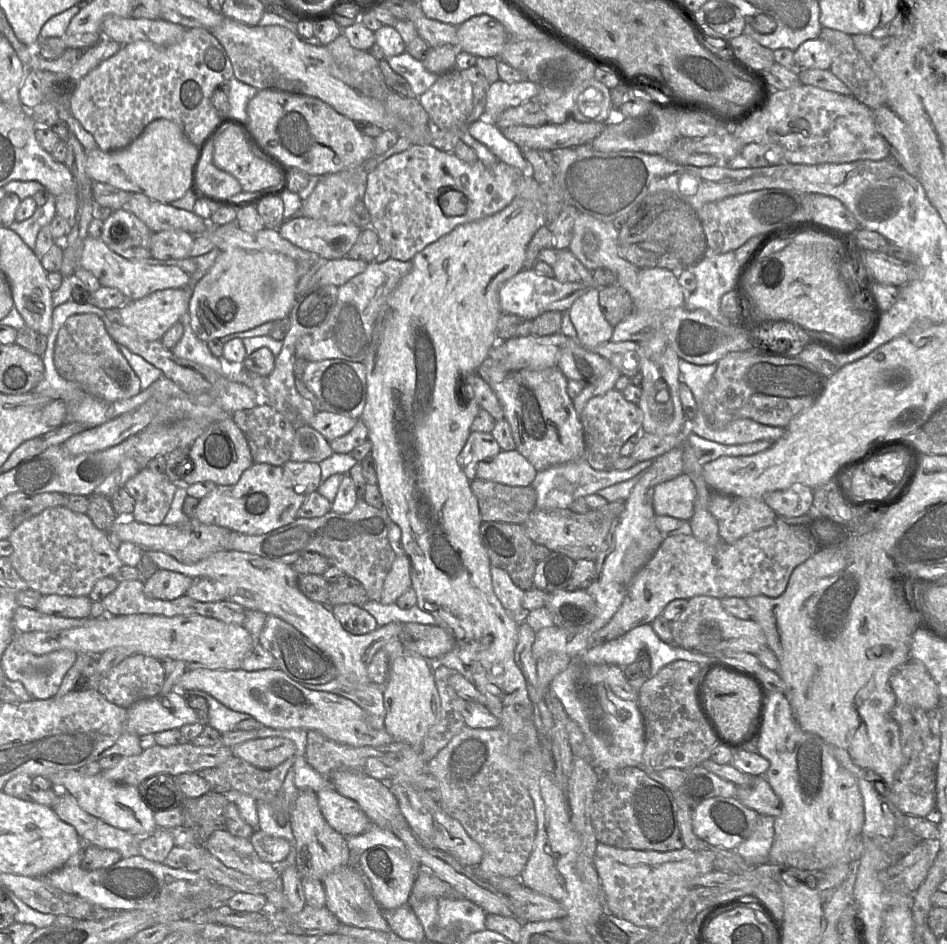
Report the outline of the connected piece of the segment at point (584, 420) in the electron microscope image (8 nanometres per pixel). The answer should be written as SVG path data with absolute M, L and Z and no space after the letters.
M615 389L589 399L579 417L584 430L585 459L595 470L612 470L614 462L621 457L622 446L642 431L642 411L637 404L627 401L622 392Z

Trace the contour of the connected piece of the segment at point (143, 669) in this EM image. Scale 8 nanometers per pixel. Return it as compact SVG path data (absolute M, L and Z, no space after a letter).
M131 654L98 682L97 691L109 702L128 708L142 699L160 695L165 682L162 662L143 654Z

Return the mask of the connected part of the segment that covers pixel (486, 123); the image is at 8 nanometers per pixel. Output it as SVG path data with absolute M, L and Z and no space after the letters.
M486 116L479 118L468 125L468 133L477 141L485 145L498 159L512 167L519 169L522 174L533 174L533 169L529 162L524 158L522 150L511 140L507 139L502 131Z

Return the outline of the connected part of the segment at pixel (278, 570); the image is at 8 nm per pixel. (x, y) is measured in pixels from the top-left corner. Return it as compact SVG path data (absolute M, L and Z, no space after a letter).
M221 550L193 564L182 563L163 551L143 552L161 569L178 572L193 579L206 577L215 584L220 584L224 601L234 602L244 610L256 610L279 617L291 624L332 658L338 670L337 677L342 676L353 683L371 683L368 665L378 650L402 632L404 623L391 622L364 635L351 634L343 628L330 606L312 601L300 591L297 583L299 575L288 564L235 550Z

